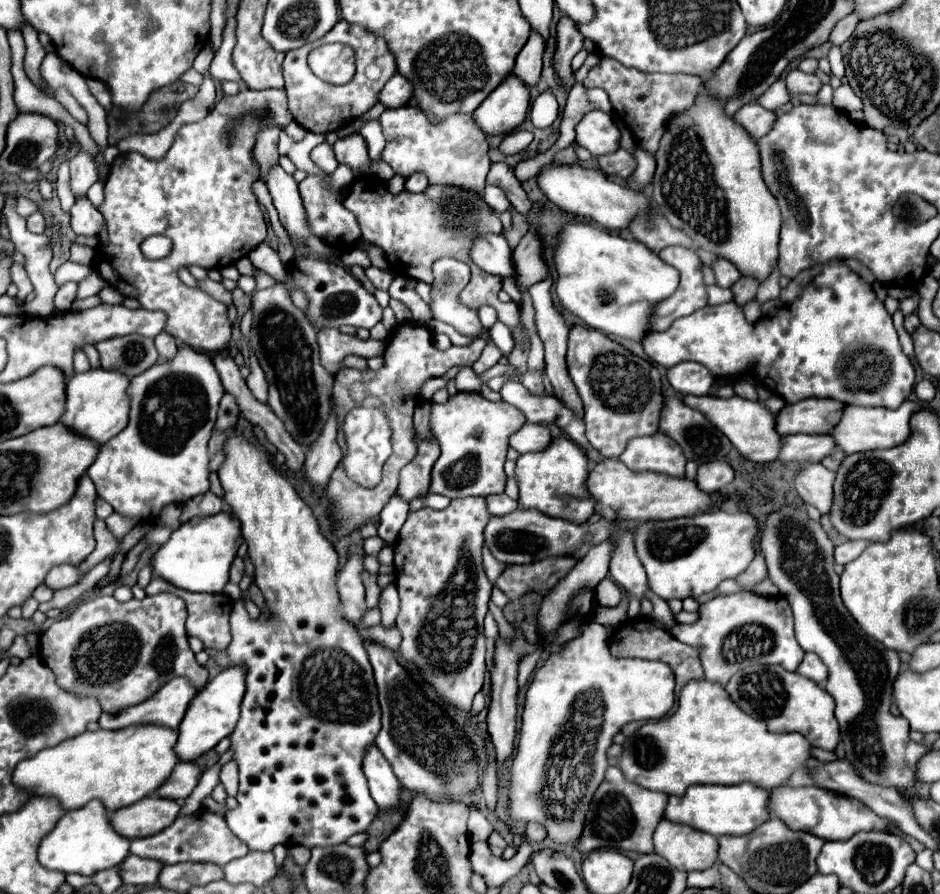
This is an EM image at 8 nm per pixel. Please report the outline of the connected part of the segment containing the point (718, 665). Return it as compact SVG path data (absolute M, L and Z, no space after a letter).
M748 591L716 595L700 605L700 619L696 623L678 623L672 629L672 635L690 647L698 647L706 679L722 687L736 671L748 665L782 665L788 671L796 671L804 657L804 651L794 637L792 609L782 595L762 597Z

